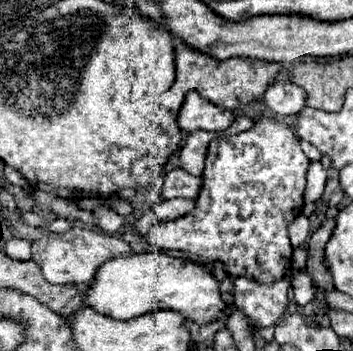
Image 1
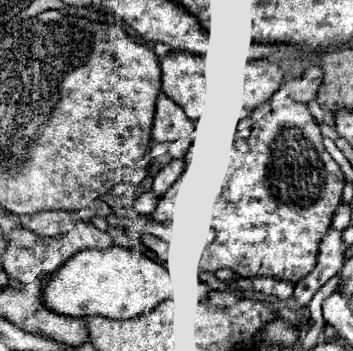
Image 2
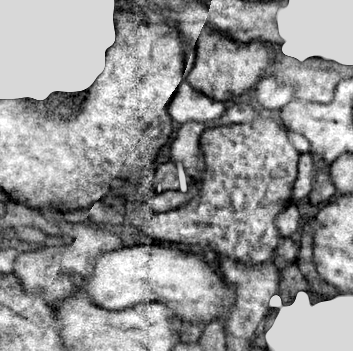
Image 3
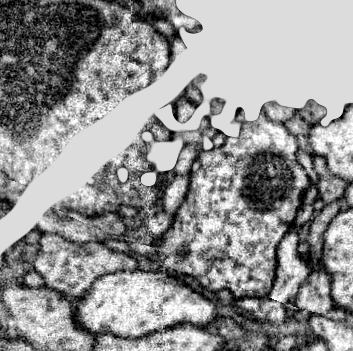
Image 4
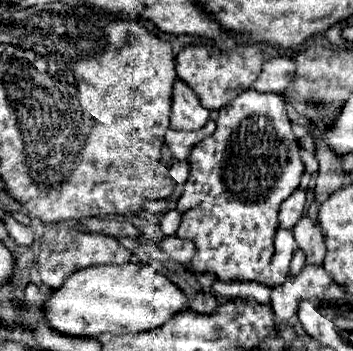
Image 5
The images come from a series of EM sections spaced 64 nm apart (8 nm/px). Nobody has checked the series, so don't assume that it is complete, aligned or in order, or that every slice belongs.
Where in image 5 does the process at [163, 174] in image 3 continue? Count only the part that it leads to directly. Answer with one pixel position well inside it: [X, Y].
[179, 172]

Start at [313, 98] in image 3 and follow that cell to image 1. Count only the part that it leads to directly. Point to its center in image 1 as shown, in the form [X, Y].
[325, 83]

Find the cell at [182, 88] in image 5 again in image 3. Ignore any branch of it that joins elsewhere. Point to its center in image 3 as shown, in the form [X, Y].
[188, 104]

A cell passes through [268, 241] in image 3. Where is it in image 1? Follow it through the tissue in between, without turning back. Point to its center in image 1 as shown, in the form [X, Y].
[254, 184]

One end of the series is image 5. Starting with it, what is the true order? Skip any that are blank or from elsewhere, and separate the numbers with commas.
5, 2, 4, 1, 3

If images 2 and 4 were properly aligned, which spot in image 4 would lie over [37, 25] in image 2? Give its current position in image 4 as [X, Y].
[37, 8]

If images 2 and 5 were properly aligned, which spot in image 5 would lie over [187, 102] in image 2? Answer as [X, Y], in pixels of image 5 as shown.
[202, 90]

